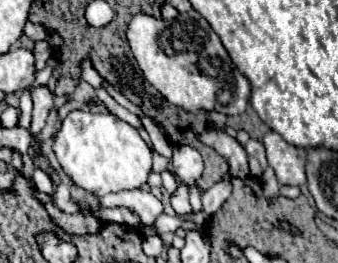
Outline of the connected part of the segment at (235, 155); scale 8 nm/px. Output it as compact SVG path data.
M210 129L210 133L206 133L206 137L202 137L202 143L214 147L230 165L230 175L232 177L248 177L248 157L246 151L240 143L236 143L234 137L230 137L228 133L220 131L220 129Z

